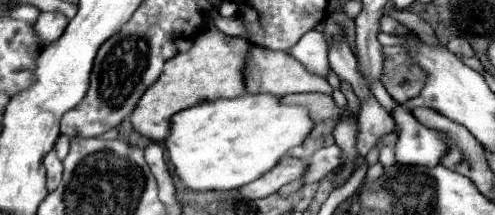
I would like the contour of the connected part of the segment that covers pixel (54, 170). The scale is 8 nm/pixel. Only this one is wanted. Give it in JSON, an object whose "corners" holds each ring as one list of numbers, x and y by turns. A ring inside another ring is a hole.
{"corners":[[54,149,46,155,44,165,48,169,48,191,54,191,62,179,62,161,56,157]]}

